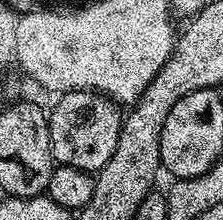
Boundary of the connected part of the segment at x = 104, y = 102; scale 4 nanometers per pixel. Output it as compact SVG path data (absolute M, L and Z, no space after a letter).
M86 89L64 93L56 101L59 102L49 109L47 118L55 164L77 167L92 175L98 174L105 163L109 163L113 151L117 151L117 139L121 135L124 118L120 106L104 93L92 93Z

